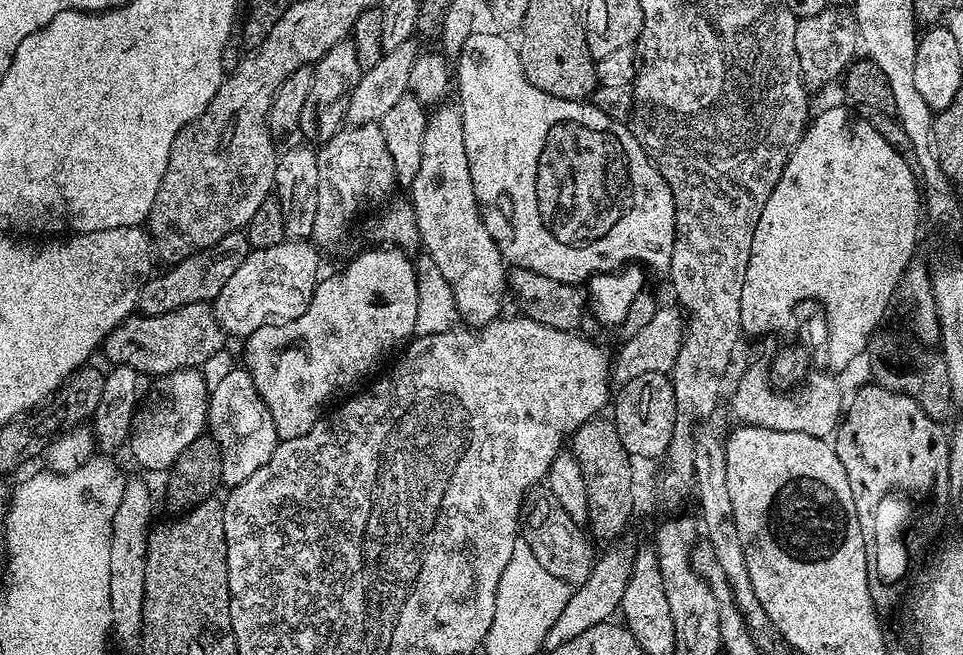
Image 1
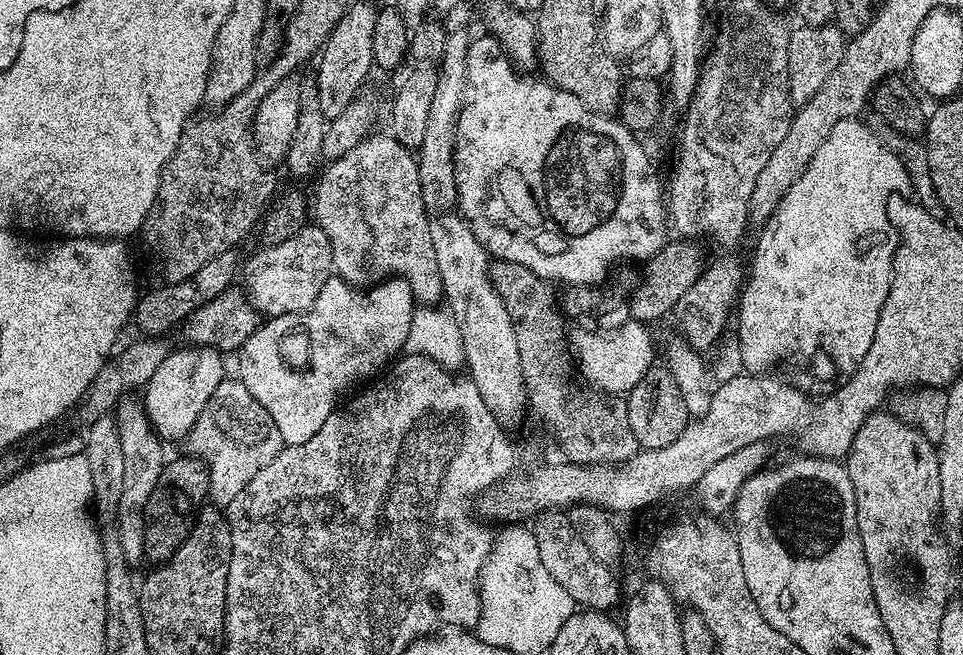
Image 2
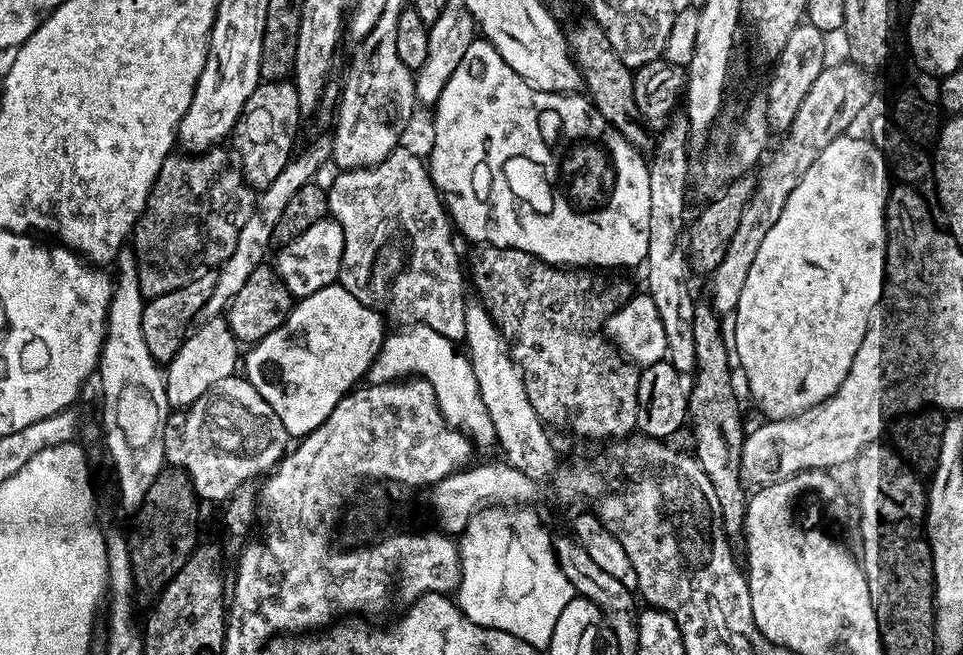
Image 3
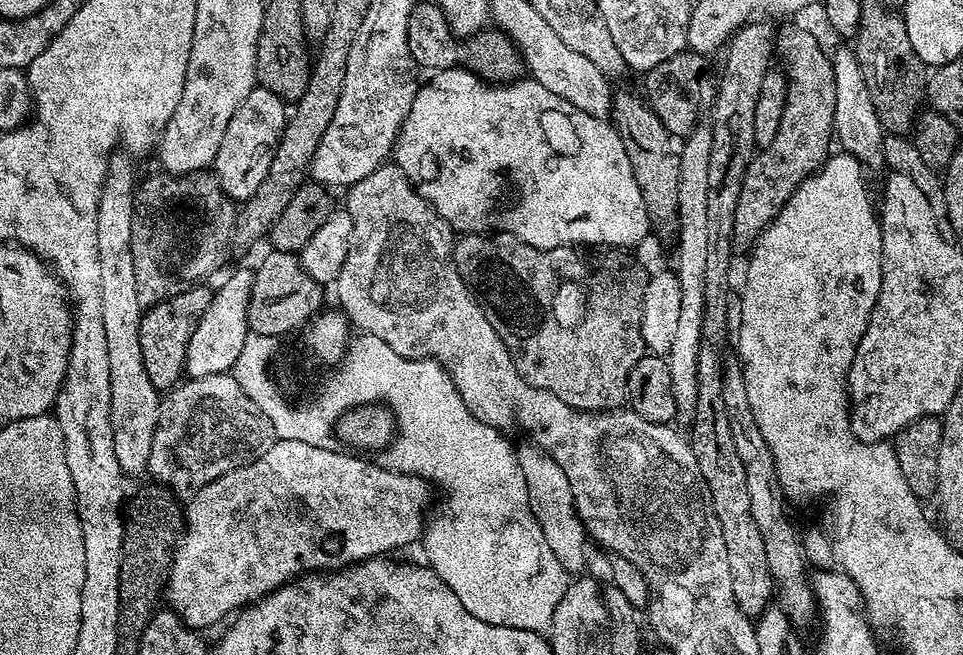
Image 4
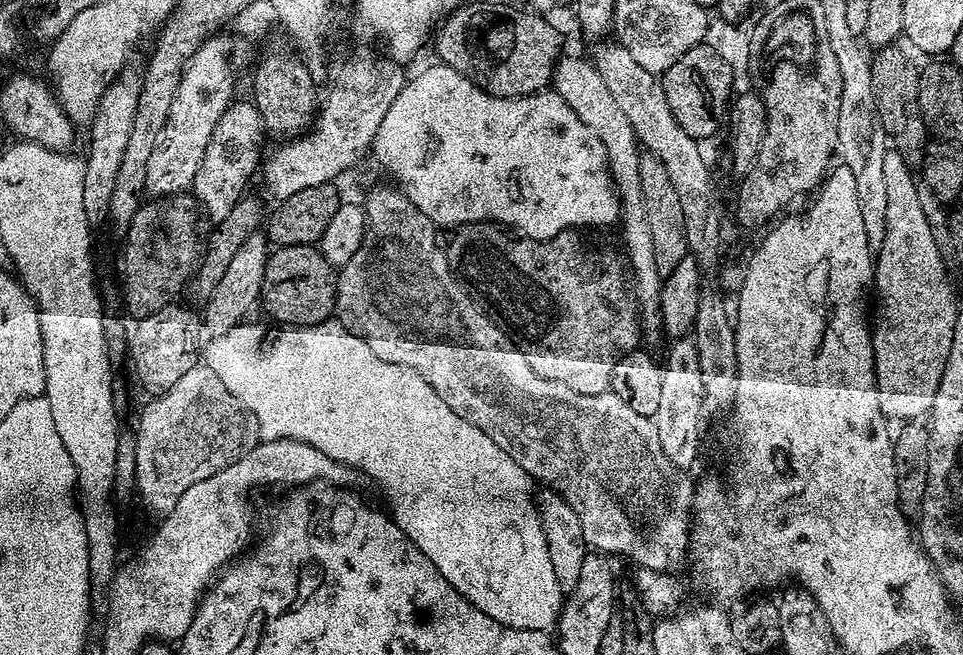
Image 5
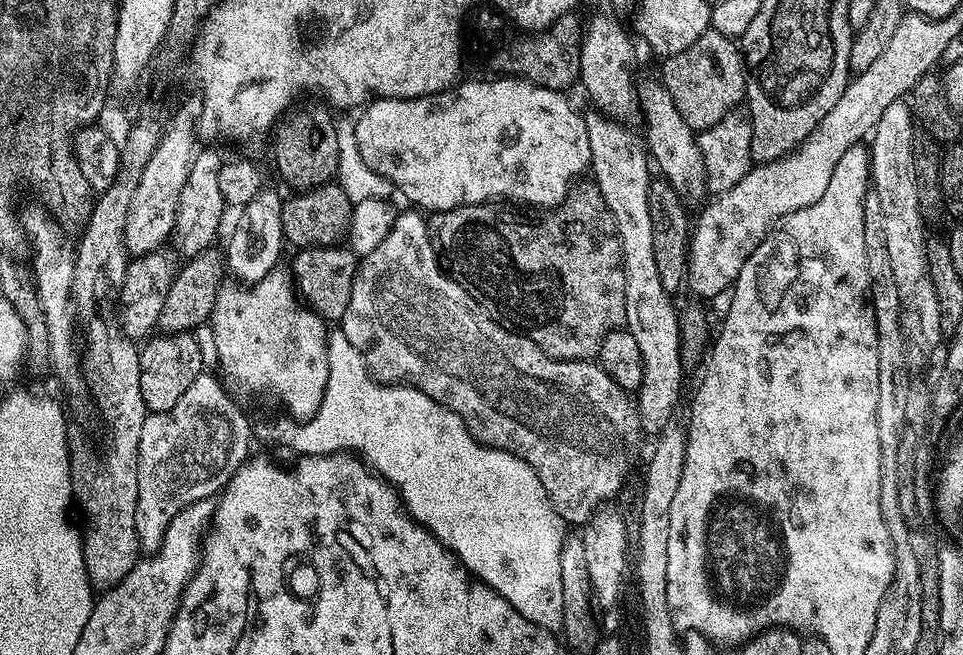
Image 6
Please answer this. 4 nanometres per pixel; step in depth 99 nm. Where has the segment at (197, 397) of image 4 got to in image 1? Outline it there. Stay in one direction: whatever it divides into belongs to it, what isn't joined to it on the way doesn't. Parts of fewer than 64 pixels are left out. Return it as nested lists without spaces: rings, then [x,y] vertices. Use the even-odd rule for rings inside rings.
[[[243,366],[232,367],[226,378],[210,389],[206,428],[214,442],[218,442],[220,453],[224,455],[219,479],[228,483],[228,486],[246,482],[246,478],[250,478],[254,470],[266,466],[278,443],[274,418],[270,418],[270,410],[258,394],[254,378]]]

